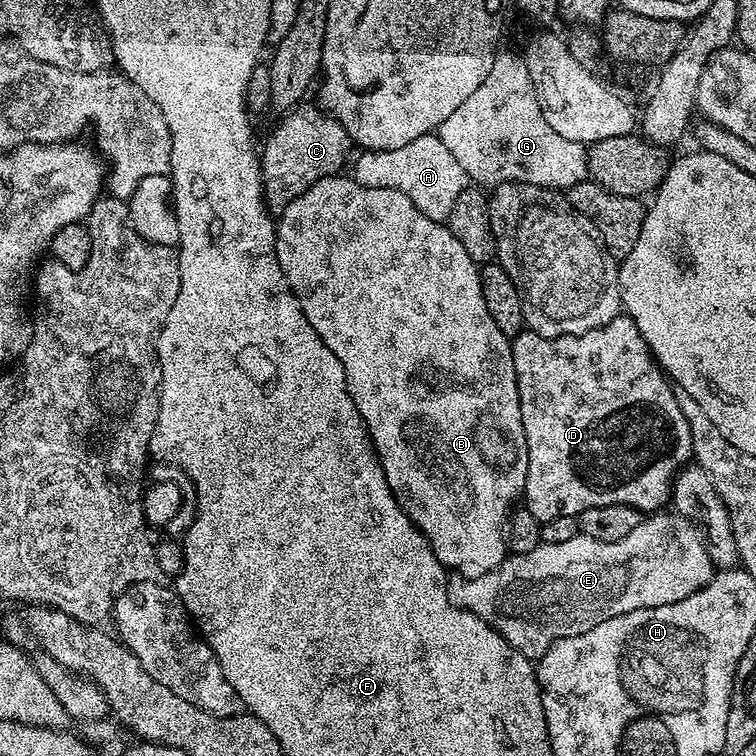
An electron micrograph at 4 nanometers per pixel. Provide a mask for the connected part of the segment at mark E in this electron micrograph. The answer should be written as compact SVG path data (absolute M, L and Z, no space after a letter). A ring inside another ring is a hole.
M661 510L645 515L640 524L634 526L634 530L630 530L630 534L626 534L626 538L618 538L618 542L594 542L594 538L586 538L578 534L574 538L570 538L570 542L554 542L553 544L542 542L526 554L509 555L504 563L490 574L482 574L471 578L465 578L459 574L449 575L448 598L460 608L467 608L478 618L485 620L493 630L502 634L502 638L506 638L506 642L510 642L510 646L514 646L514 650L521 652L527 660L536 662L539 661L542 654L546 654L546 650L550 650L550 646L554 642L558 642L558 638L570 638L574 634L586 634L586 630L594 630L594 626L598 626L598 622L606 622L610 618L618 618L622 614L630 614L634 610L666 606L670 602L682 602L682 598L694 594L702 586L706 586L712 581L713 575L714 565L712 559L708 556L704 538L700 535L700 531L696 529L696 525L685 516L679 516L675 510Z

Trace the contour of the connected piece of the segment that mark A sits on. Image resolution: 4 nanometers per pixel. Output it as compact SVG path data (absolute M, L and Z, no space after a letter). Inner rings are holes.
M428 133L412 139L396 150L381 153L384 155L384 188L401 190L422 214L445 223L458 196L468 184L453 152L446 149L437 135Z

